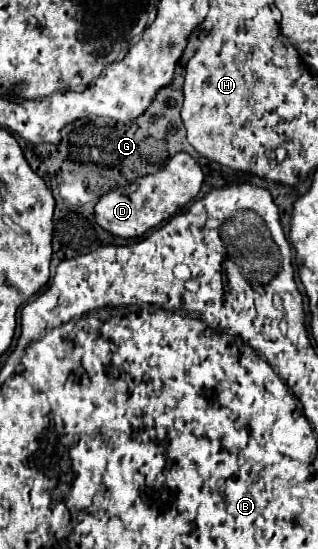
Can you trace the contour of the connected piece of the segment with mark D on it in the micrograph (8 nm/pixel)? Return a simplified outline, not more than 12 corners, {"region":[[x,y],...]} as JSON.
{"region":[[188,153],[158,175],[106,193],[96,223],[140,237],[198,195],[204,175]]}

